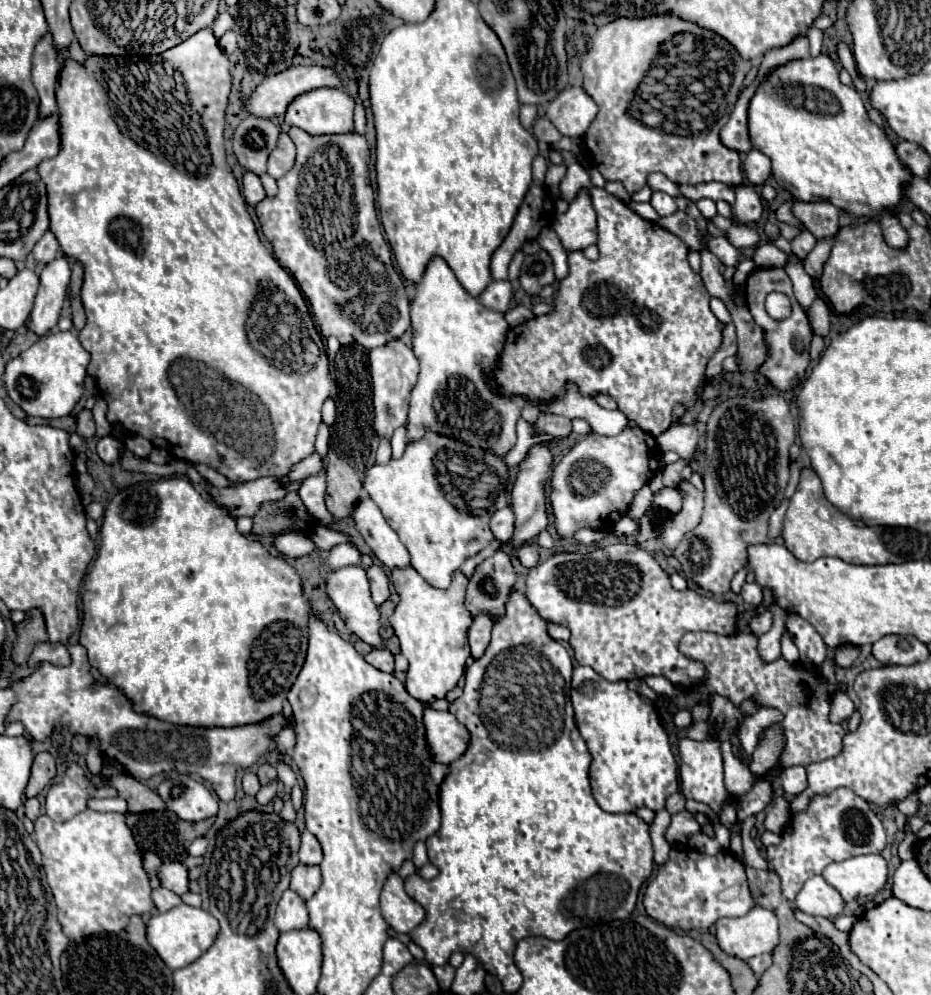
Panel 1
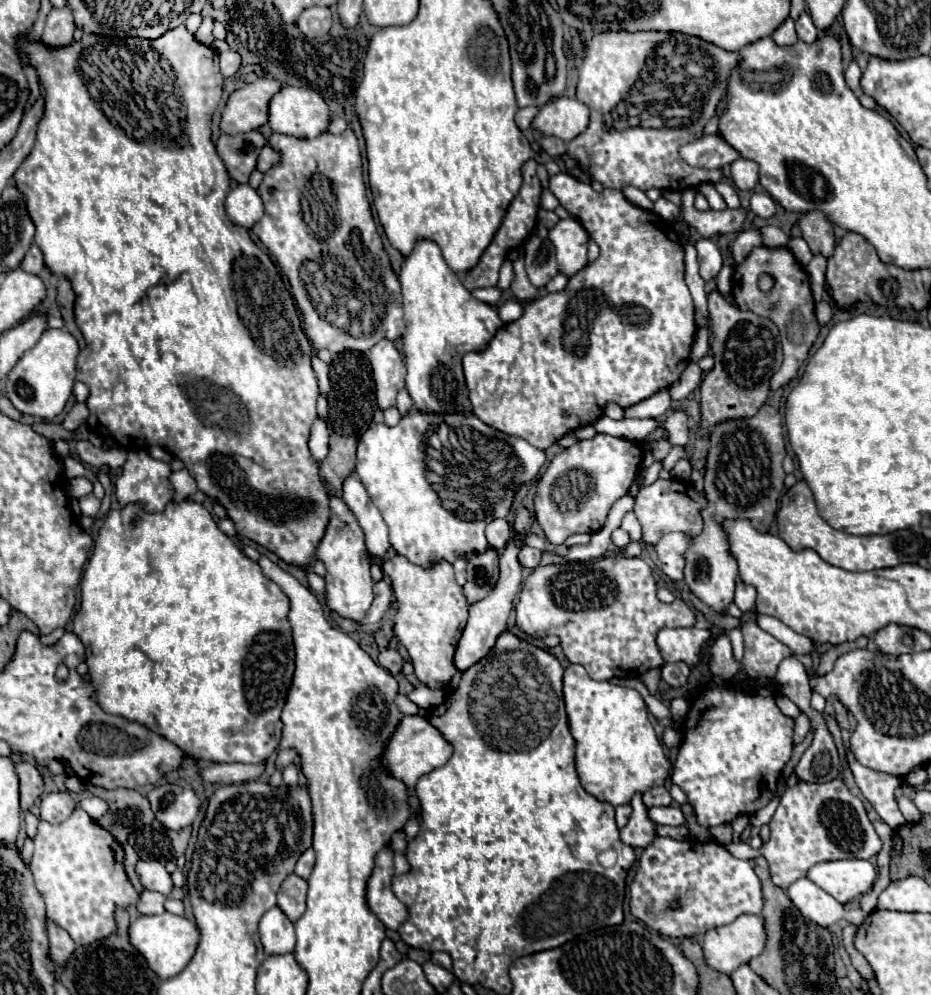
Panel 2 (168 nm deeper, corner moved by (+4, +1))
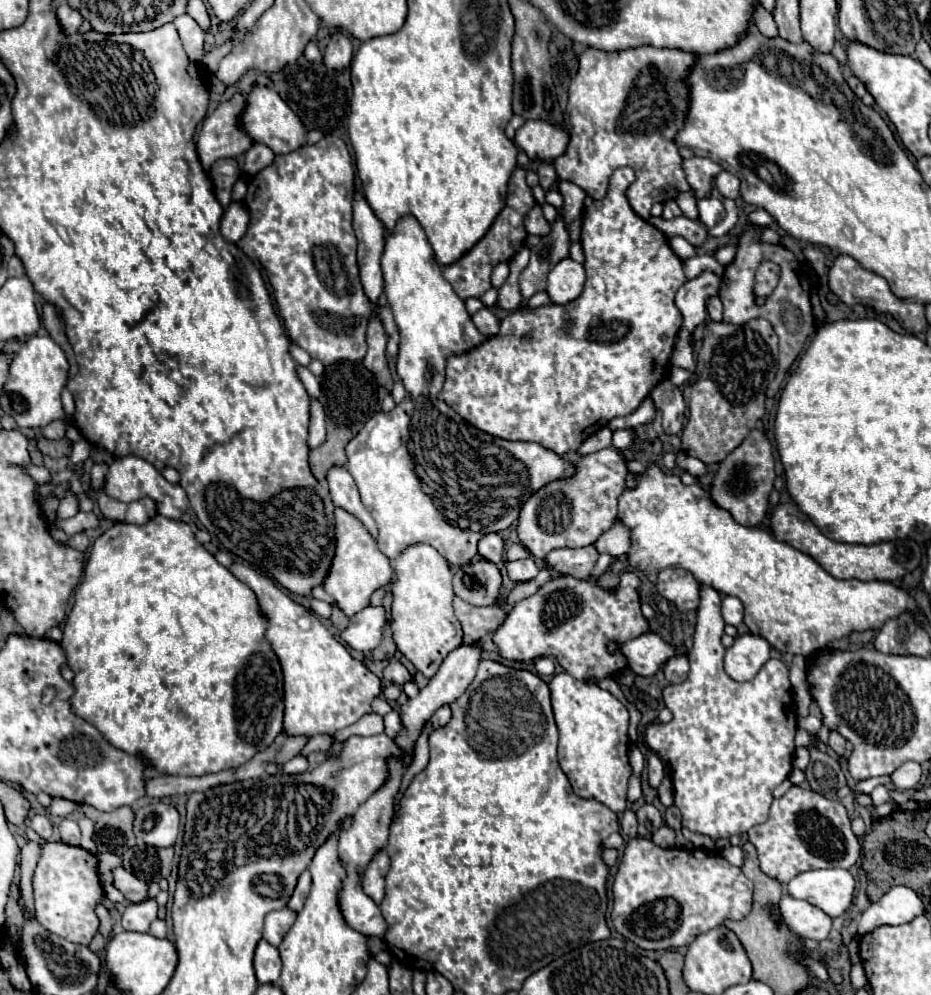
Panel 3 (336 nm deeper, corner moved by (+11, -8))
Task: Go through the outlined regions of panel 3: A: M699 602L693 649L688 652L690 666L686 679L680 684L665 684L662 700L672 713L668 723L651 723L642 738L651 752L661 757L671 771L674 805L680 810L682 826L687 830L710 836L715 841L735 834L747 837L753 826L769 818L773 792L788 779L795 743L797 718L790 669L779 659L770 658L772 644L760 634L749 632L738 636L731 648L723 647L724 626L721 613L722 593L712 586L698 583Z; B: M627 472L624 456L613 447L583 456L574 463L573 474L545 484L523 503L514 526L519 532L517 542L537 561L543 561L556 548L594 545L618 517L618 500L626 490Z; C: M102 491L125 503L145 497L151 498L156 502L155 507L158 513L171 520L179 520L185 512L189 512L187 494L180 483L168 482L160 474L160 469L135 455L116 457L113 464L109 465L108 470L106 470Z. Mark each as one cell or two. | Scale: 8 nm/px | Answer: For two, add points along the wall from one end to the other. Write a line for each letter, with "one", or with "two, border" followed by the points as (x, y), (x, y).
A: two, border (726, 649), (723, 656), (724, 670), (738, 681), (751, 679), (770, 658)
B: one
C: one

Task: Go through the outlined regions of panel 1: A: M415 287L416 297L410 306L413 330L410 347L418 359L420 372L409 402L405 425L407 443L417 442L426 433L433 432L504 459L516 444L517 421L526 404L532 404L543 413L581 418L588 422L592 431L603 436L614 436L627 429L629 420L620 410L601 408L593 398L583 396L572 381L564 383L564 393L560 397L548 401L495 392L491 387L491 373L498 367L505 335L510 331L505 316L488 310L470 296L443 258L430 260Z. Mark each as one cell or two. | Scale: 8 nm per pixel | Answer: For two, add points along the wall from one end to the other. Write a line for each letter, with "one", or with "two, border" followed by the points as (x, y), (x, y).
A: one

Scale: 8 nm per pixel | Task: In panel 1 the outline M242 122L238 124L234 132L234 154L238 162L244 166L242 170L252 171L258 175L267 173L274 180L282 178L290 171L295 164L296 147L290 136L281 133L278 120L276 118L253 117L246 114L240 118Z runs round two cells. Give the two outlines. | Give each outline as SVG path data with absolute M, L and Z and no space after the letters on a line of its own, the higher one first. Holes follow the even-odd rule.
M246 114L240 118L242 122L238 124L236 132L234 132L234 154L238 158L238 162L244 166L242 170L252 171L258 175L267 173L267 160L270 153L276 148L277 140L281 135L281 128L276 118L262 118L253 117L253 115Z
M279 135L276 148L270 153L267 160L267 174L274 180L282 178L294 167L296 153L295 144L290 136Z

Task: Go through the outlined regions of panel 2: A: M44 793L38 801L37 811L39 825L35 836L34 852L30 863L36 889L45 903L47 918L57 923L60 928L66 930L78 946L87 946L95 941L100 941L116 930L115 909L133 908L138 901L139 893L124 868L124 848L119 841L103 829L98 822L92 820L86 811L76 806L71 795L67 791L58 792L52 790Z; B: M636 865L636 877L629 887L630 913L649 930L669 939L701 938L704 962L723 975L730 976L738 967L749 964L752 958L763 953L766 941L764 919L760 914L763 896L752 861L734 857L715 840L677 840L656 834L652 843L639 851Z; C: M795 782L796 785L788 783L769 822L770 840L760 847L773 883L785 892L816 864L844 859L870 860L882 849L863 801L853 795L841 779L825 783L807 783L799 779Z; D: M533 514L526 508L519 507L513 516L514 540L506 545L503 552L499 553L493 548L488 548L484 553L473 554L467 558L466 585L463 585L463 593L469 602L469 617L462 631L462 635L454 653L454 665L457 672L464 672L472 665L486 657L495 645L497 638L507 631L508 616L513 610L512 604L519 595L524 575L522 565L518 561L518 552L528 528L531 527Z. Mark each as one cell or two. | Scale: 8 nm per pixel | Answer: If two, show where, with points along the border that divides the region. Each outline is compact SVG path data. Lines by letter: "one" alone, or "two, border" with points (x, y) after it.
A: two, border (76, 806), (65, 819), (55, 824), (46, 820), (39, 820)
B: two, border (759, 914), (740, 914), (726, 924), (708, 929), (700, 937)
C: one
D: two, border (500, 553), (498, 555), (498, 578), (493, 588), (487, 595), (469, 604)

